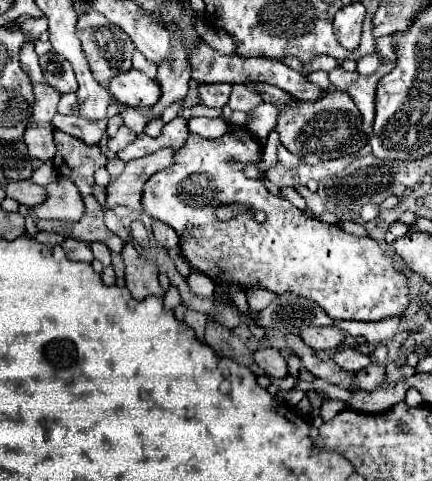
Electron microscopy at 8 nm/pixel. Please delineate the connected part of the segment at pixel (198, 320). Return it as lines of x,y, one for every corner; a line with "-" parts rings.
185,309
183,321
185,321
189,327
195,329
195,333
197,333
199,339
203,339
203,331
205,331
205,325
207,325
207,321
209,321
209,319
205,317
205,313
199,313
199,311
193,311
193,309

